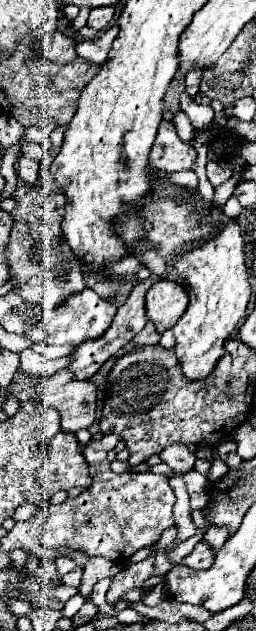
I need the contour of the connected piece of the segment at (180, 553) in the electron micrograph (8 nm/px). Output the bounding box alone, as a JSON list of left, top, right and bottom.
[167,527,207,565]

